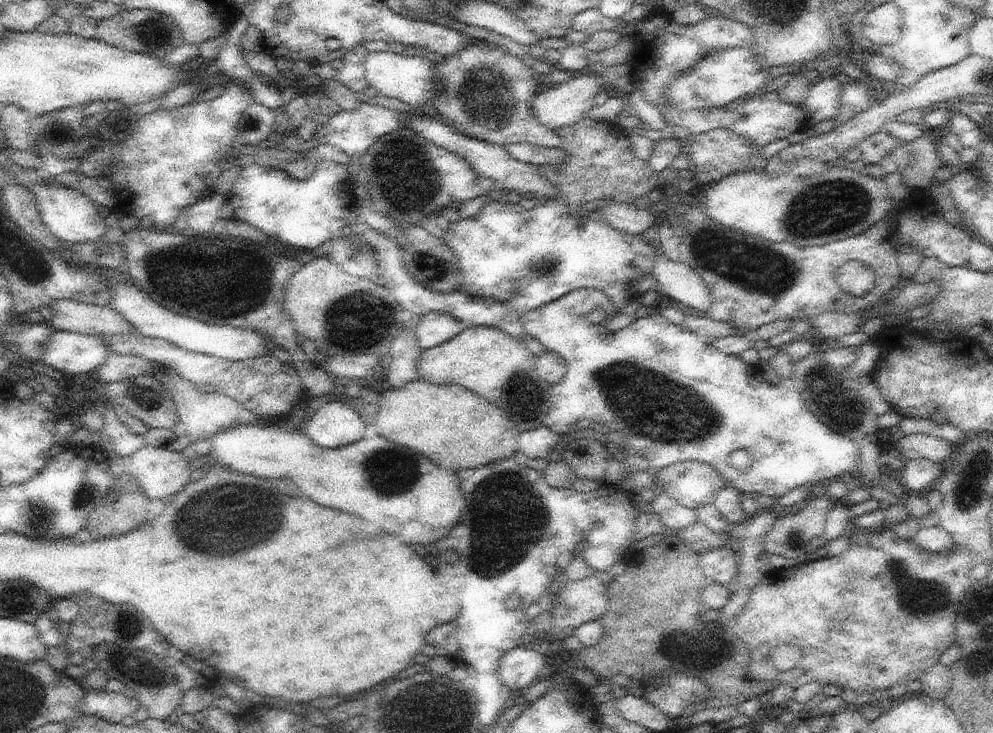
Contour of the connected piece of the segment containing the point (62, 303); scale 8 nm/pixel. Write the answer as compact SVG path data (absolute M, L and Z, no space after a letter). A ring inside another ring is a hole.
M56 299L49 307L52 309L52 319L48 323L54 330L93 336L136 331L110 305L101 307L70 299Z

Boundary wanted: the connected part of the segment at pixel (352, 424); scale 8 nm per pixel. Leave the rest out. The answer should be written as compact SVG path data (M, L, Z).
M331 401L320 409L305 424L303 430L322 448L342 448L364 438L367 424L345 402Z

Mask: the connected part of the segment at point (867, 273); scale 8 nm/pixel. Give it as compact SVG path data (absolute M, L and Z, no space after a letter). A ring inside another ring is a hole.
M854 259L839 268L837 281L846 294L864 297L875 287L877 278L872 267Z

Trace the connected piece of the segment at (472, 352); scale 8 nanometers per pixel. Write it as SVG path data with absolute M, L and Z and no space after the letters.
M486 325L466 328L444 344L424 349L420 376L437 385L462 385L499 406L520 432L544 425L551 407L551 384L536 372L538 357L518 337Z

